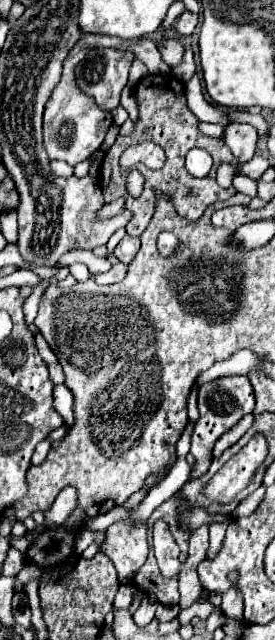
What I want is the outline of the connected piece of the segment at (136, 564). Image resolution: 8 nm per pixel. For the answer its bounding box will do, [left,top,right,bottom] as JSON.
[102,520,149,584]

